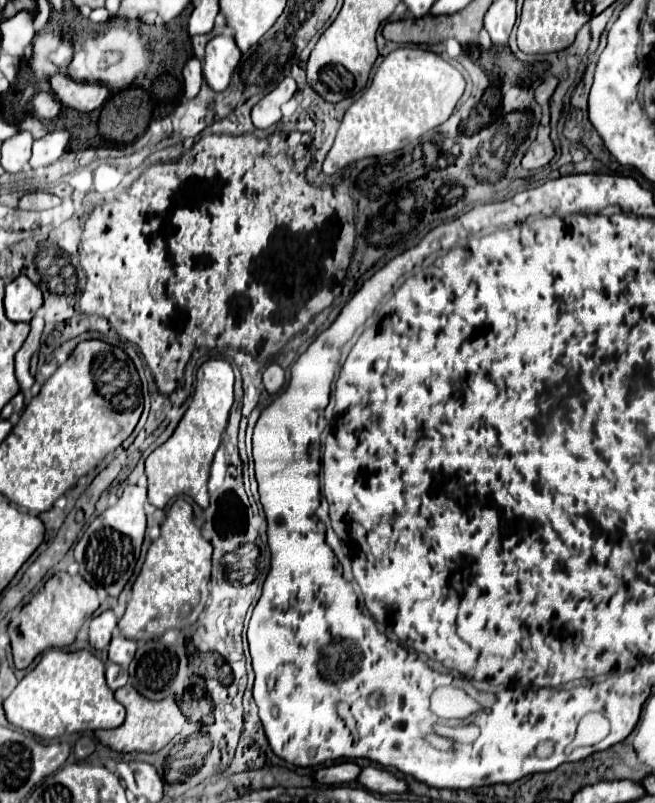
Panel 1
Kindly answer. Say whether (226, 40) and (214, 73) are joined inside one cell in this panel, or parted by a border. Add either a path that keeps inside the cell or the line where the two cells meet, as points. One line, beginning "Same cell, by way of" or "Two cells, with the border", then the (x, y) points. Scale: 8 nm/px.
Same cell, by way of (220, 57)

